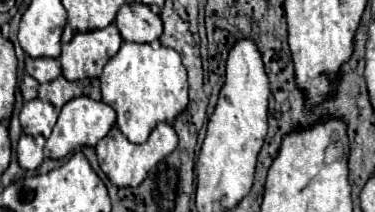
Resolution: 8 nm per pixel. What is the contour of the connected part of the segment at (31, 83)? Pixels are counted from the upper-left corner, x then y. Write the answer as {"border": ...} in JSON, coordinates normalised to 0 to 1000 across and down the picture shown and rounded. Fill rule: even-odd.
{"border":[[[67,358],[61,387],[56,387],[56,443],[67,472],[88,472],[99,453],[99,415],[104,415],[104,387],[83,358]]]}

